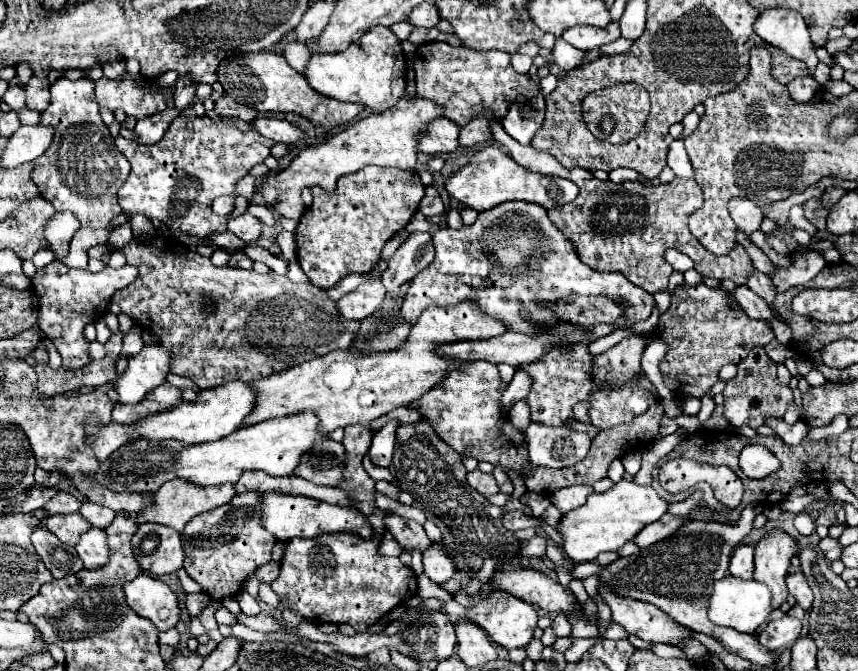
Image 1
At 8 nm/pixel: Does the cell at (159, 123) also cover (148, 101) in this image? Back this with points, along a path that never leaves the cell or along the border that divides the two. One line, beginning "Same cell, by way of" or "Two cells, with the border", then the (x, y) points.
Two cells, with the border (138, 121), (139, 119), (145, 119), (145, 117), (149, 117), (149, 115), (161, 113), (161, 111), (165, 111), (165, 109), (171, 109)

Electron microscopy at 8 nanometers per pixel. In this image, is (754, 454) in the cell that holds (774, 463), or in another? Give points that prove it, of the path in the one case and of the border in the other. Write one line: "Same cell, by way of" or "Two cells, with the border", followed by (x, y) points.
Same cell, by way of (764, 459)

